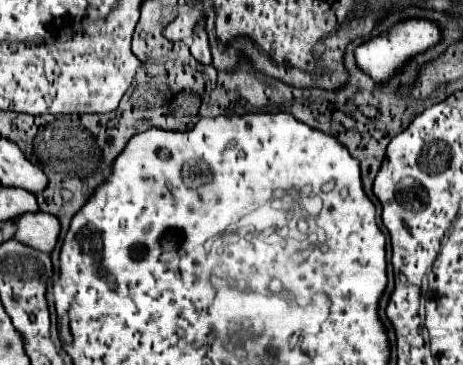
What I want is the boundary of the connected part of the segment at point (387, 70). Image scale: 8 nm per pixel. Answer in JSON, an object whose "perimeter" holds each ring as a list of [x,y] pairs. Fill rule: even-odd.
{"perimeter":[[[405,20],[405,22],[395,24],[395,28],[389,34],[373,38],[373,40],[365,42],[363,46],[359,46],[355,50],[355,58],[357,58],[357,64],[375,82],[383,82],[387,78],[391,78],[393,74],[397,74],[407,58],[435,46],[439,42],[439,38],[441,38],[441,34],[439,34],[439,28],[437,28],[435,22],[431,22],[431,20]]]}

